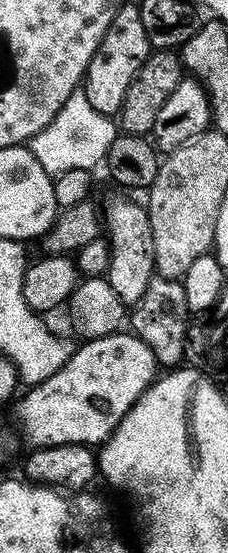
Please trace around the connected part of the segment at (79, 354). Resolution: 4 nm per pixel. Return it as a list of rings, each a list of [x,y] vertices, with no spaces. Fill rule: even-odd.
[[[131,331],[78,344],[63,368],[51,379],[26,388],[25,398],[16,402],[21,433],[38,449],[61,444],[100,447],[158,376],[156,355]]]

